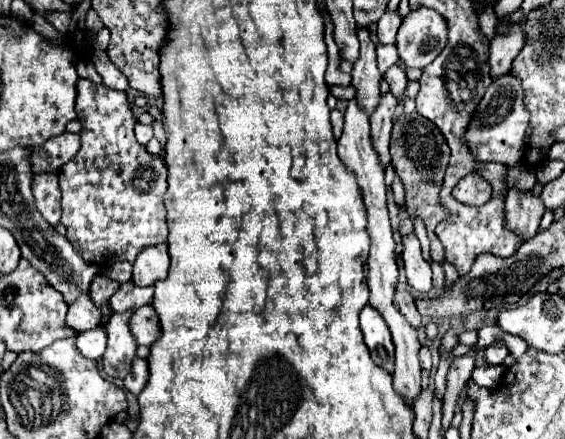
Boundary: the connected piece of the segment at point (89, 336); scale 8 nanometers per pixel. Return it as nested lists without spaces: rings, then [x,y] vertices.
[[[94,328],[88,332],[80,332],[76,336],[76,348],[82,356],[98,360],[106,350],[106,332],[104,328]]]

